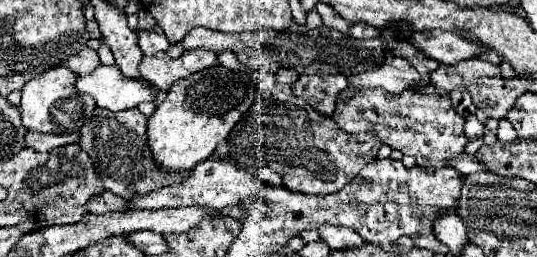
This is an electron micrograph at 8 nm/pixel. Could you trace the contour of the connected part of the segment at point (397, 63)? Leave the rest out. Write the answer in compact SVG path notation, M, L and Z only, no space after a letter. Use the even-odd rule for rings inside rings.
M393 57L389 63L375 67L373 71L361 73L361 75L351 75L347 77L351 85L355 87L381 87L389 93L403 93L407 89L423 89L431 85L429 77L423 77L411 67L409 61L401 57Z

